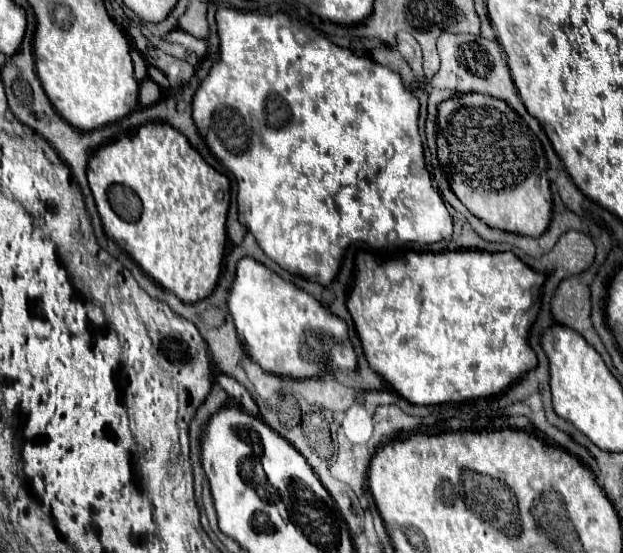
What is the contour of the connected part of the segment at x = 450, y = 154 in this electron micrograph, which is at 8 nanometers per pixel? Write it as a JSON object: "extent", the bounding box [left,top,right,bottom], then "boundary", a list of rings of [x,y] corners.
{"extent":[436,93,552,237],"boundary":[[[464,93],[452,99],[446,99],[438,105],[438,127],[444,127],[442,133],[436,135],[438,145],[438,161],[454,195],[492,229],[502,229],[506,233],[518,233],[528,237],[540,237],[548,223],[552,211],[552,195],[550,181],[546,173],[546,155],[538,141],[538,137],[530,131],[530,127],[522,121],[522,117],[510,109],[504,101],[480,95],[480,93]]]}

